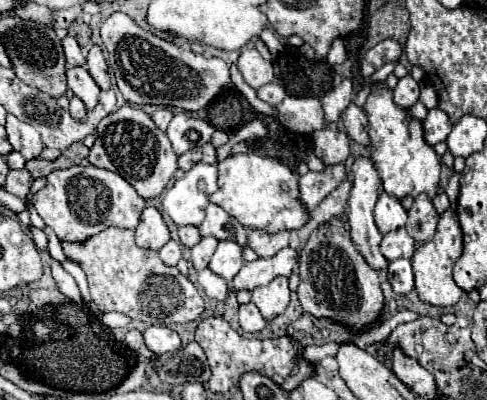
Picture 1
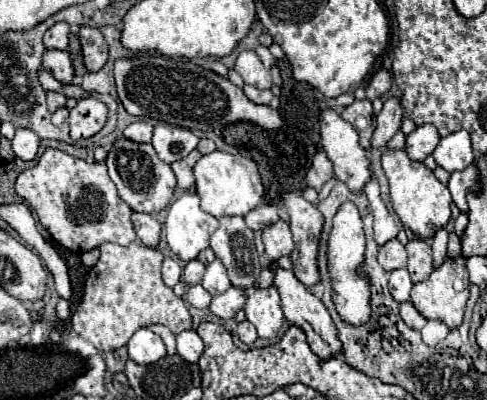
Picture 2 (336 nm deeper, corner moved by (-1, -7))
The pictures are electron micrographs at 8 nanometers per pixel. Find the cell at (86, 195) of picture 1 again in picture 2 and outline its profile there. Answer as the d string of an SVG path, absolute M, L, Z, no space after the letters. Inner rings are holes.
M46 149L38 165L18 175L16 193L36 211L38 221L56 243L70 251L90 251L104 241L130 245L136 239L130 215L132 209L120 199L104 163L88 163L58 149Z

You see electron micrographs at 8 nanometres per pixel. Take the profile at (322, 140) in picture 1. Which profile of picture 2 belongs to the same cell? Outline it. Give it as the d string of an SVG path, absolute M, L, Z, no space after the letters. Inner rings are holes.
M318 151L312 159L312 167L308 169L308 175L306 175L306 181L310 187L314 187L316 191L320 191L320 187L334 177L334 165L332 161L326 157L324 151Z

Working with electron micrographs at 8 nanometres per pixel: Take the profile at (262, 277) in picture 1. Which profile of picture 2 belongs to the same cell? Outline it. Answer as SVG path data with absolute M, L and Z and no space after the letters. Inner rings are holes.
M230 287L228 291L216 295L210 303L210 311L220 319L232 319L246 305L248 291L244 287Z

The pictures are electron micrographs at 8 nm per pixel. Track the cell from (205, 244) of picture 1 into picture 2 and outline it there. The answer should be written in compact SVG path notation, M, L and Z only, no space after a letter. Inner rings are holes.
M190 261L186 267L184 267L184 273L182 273L182 279L186 285L196 285L202 281L202 275L204 275L204 265L200 261Z

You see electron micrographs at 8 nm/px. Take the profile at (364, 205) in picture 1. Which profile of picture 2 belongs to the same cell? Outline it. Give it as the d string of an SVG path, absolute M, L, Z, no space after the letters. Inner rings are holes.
M326 109L322 113L320 137L328 159L334 163L336 179L346 183L352 193L364 191L366 183L372 177L372 169L366 151L358 143L356 129L338 113Z

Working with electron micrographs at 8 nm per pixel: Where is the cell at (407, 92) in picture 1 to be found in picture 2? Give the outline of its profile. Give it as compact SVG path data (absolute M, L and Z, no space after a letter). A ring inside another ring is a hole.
M398 97L384 101L380 115L376 117L376 131L372 135L372 147L386 147L386 143L396 135L404 119L404 107Z

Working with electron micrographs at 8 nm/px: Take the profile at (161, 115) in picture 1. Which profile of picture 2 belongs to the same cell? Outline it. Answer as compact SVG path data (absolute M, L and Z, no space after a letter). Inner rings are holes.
M136 121L124 129L124 137L132 139L136 143L148 143L152 139L152 131L154 131L154 127L150 123Z

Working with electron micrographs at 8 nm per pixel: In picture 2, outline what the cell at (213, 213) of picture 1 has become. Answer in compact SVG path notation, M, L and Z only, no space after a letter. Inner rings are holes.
M220 217L220 227L210 237L210 247L224 263L232 285L250 289L260 277L254 231L242 217Z

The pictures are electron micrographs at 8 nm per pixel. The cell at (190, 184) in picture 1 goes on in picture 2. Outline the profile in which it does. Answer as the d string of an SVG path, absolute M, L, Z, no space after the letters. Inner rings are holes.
M184 191L166 215L168 247L182 261L192 261L208 247L208 239L216 227L218 219L200 209L200 197L194 191Z

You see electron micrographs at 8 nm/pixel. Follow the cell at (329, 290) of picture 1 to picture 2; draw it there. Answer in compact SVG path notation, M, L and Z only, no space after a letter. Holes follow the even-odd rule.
M284 193L282 199L290 213L290 229L294 235L294 251L290 255L294 265L294 275L306 287L312 287L320 283L318 245L320 245L324 217L302 195Z

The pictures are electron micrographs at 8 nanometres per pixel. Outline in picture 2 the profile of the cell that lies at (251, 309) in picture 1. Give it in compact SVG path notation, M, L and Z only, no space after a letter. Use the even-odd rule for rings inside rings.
M242 321L242 323L238 323L238 337L240 337L242 343L252 345L252 343L258 339L256 327L254 327L250 321Z

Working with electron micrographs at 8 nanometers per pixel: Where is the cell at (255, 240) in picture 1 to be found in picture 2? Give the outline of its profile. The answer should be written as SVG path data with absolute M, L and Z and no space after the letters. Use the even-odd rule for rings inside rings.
M278 221L262 231L262 241L266 247L266 255L270 261L278 261L284 255L290 255L294 249L290 225L286 221Z

